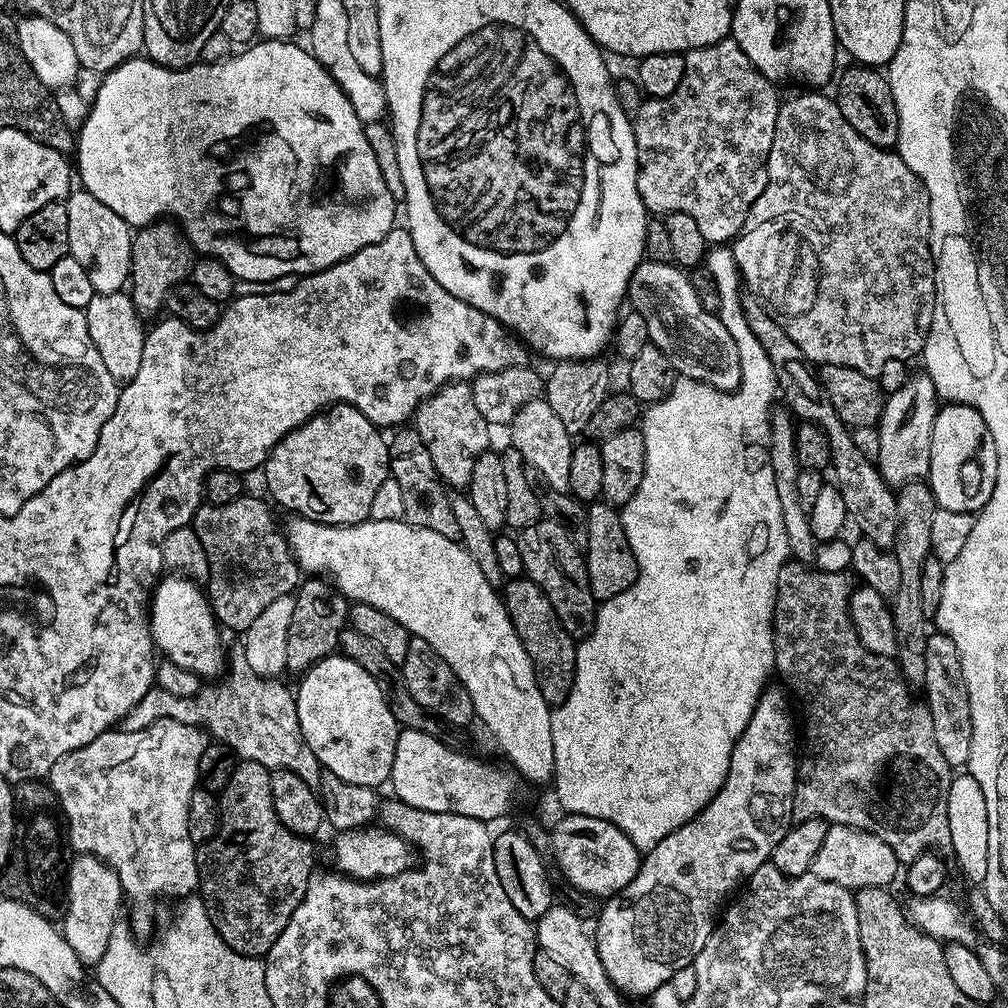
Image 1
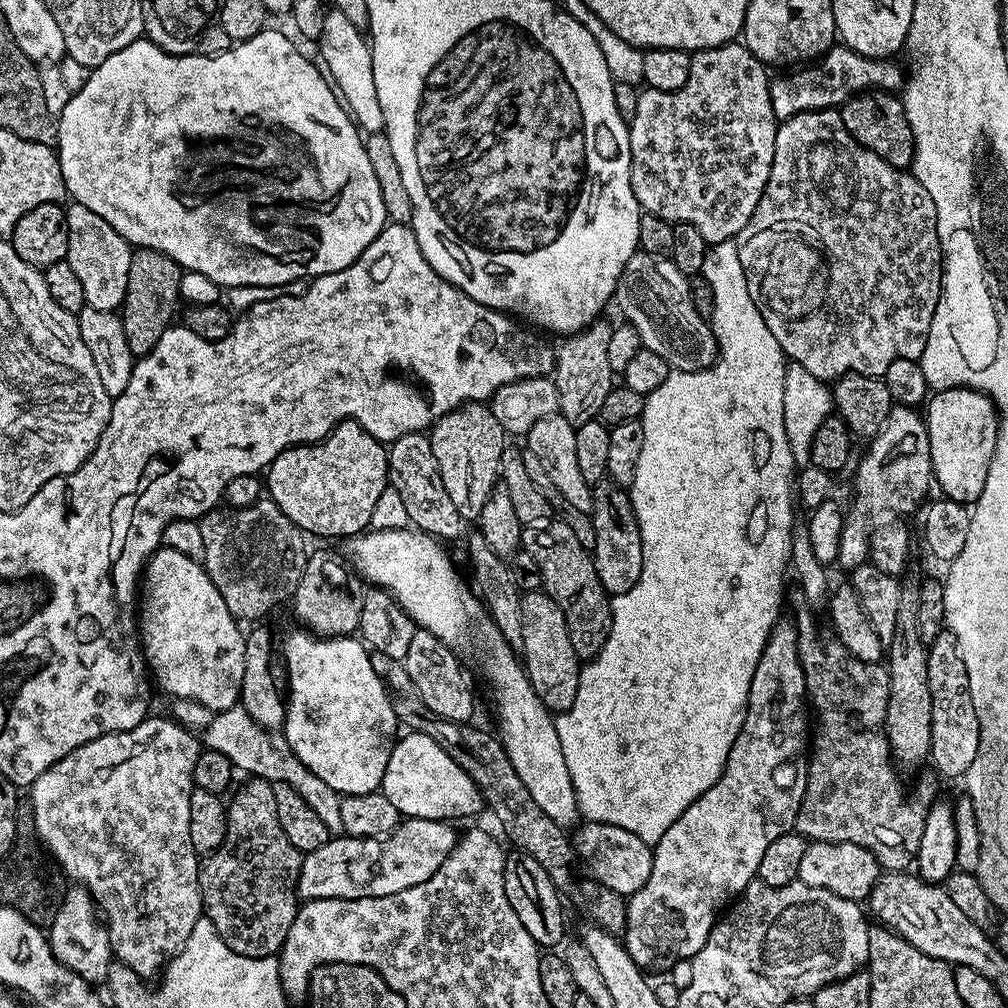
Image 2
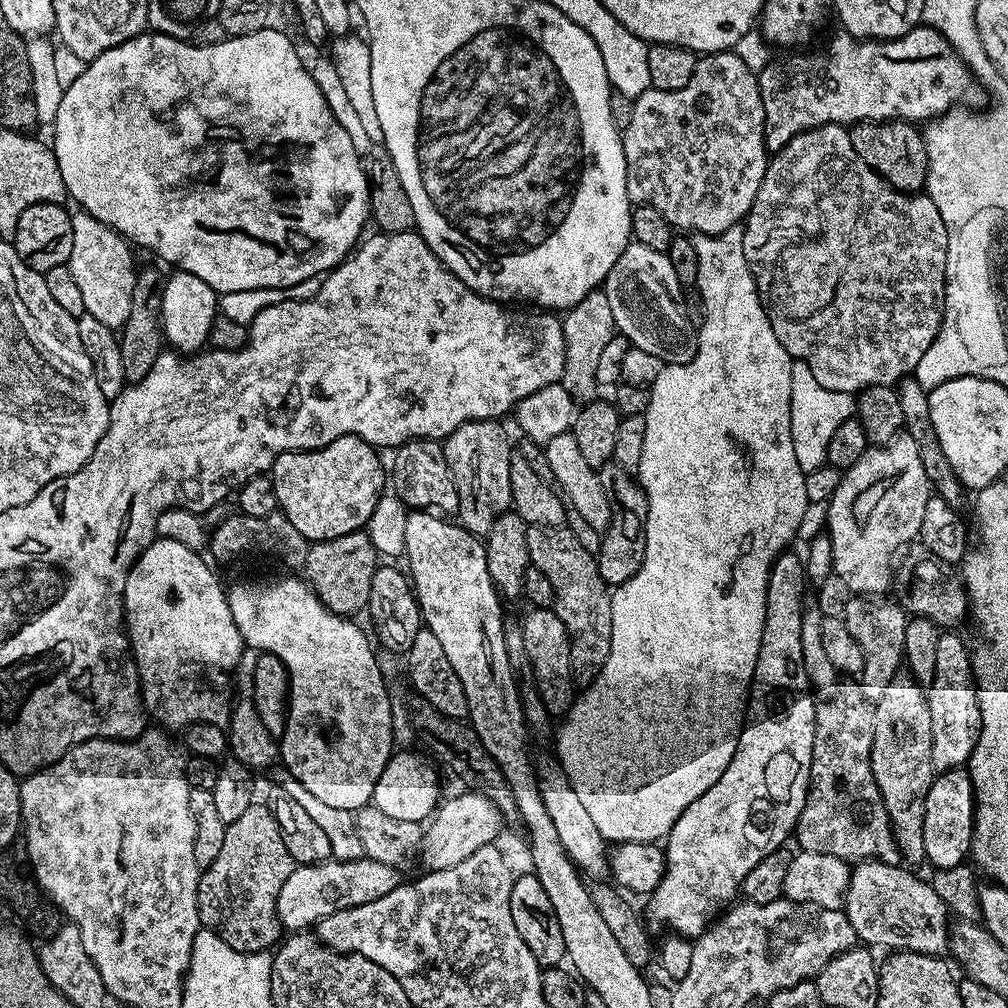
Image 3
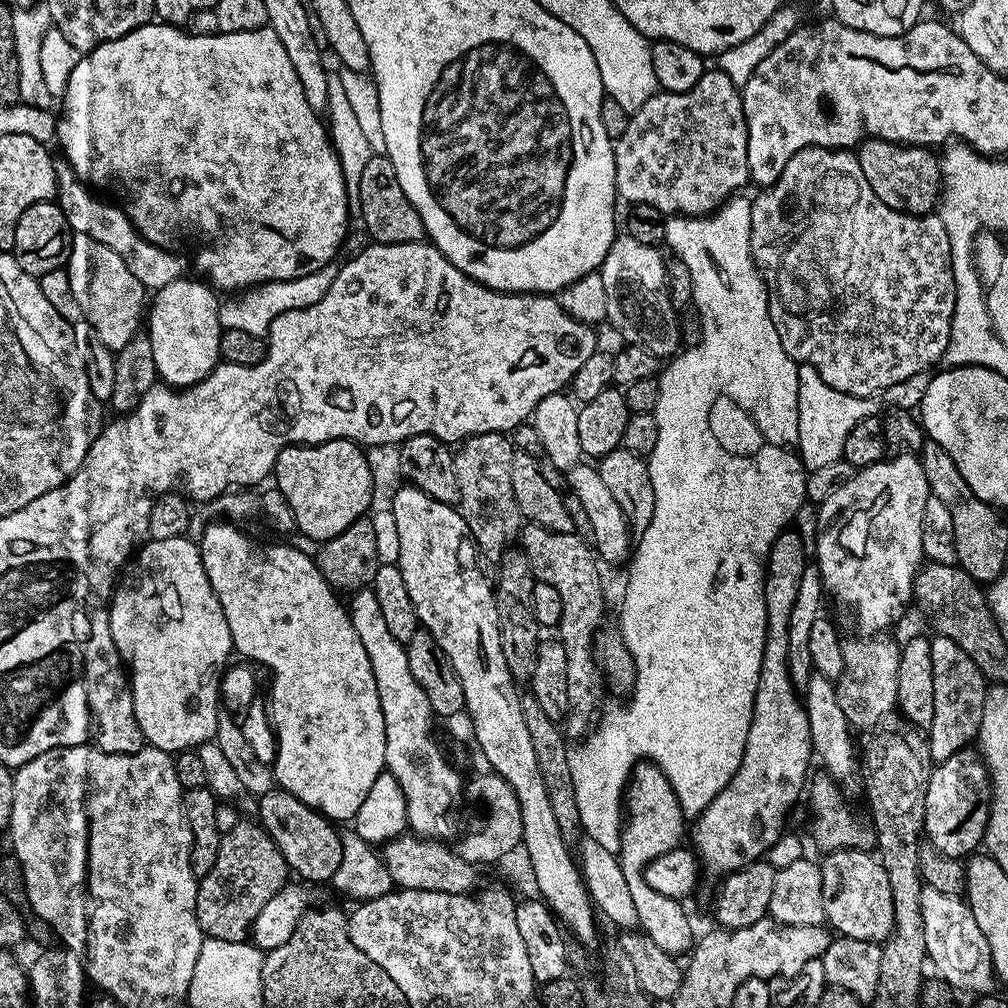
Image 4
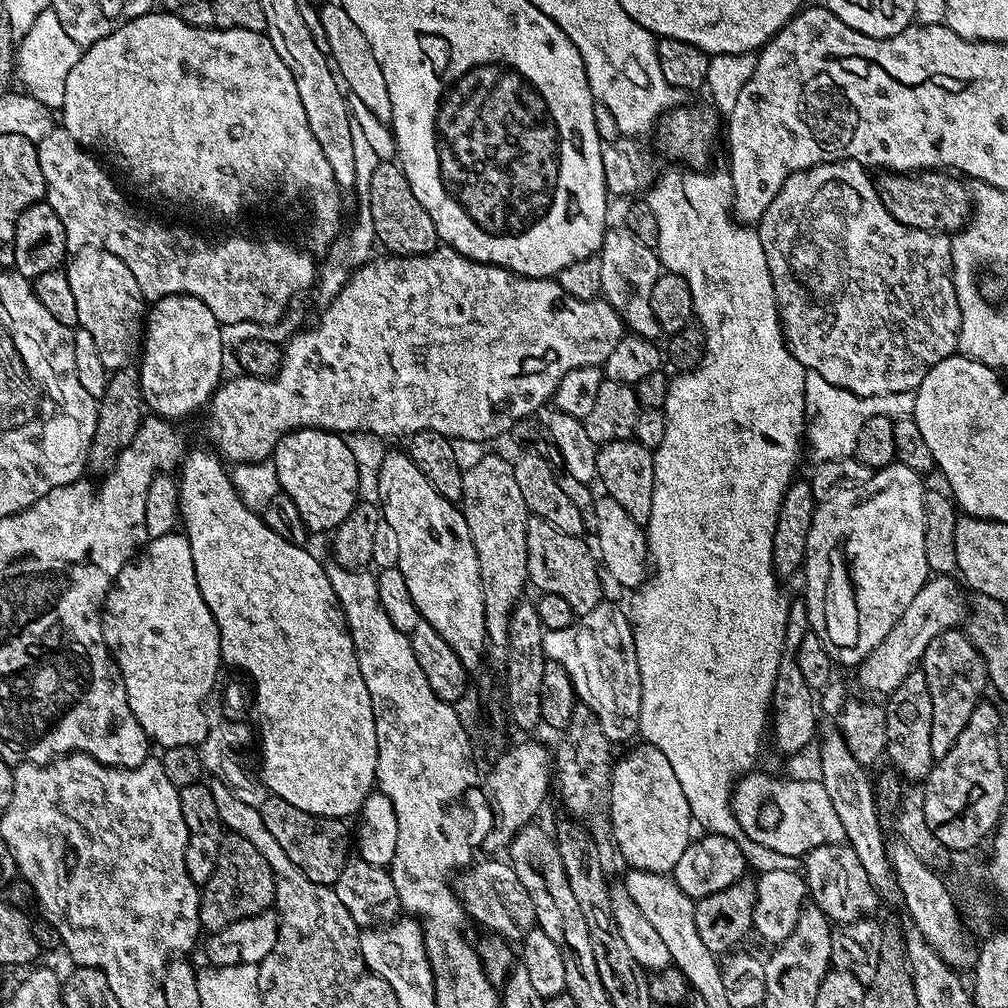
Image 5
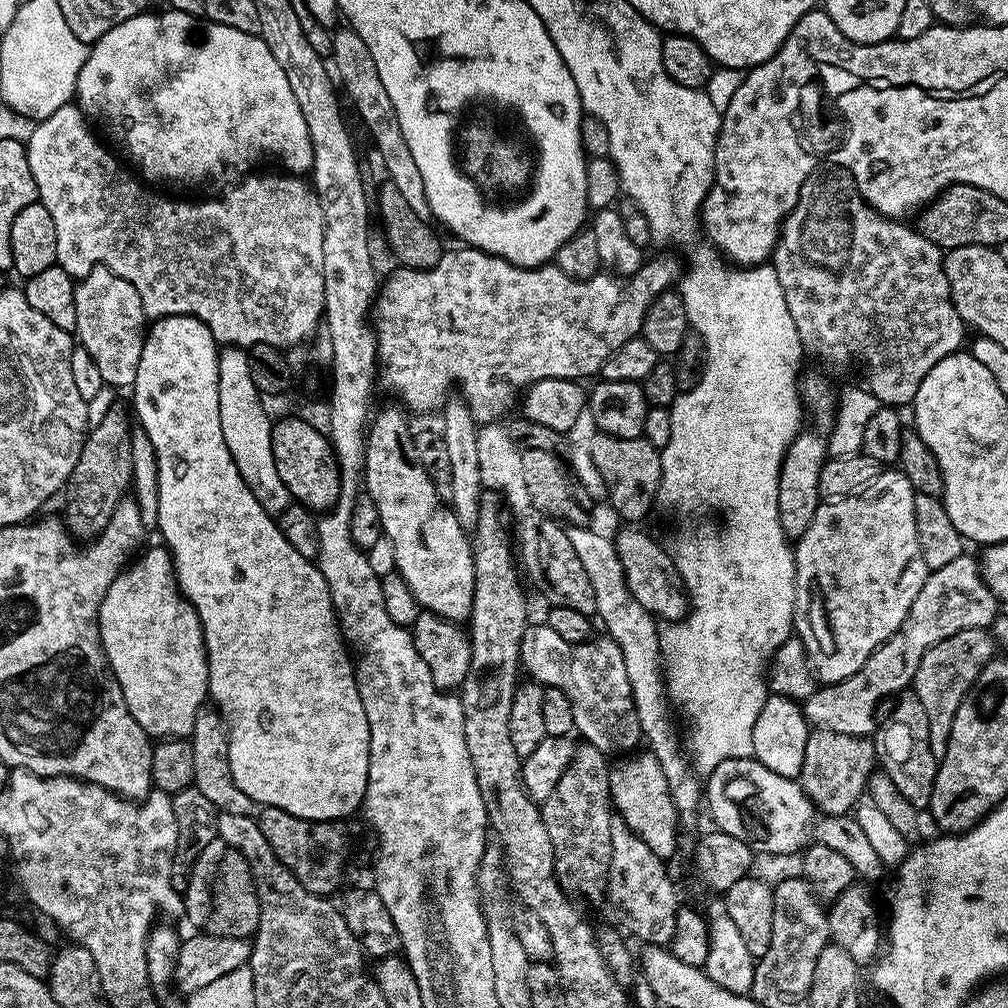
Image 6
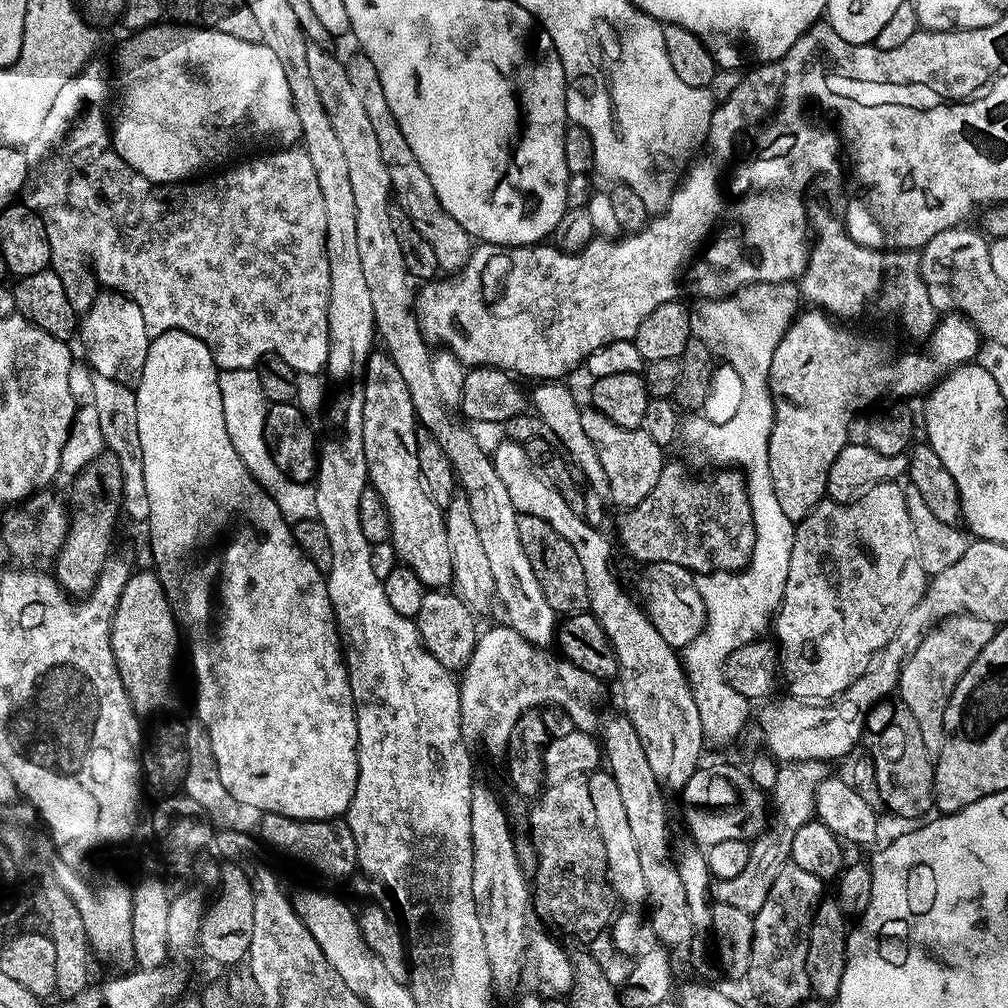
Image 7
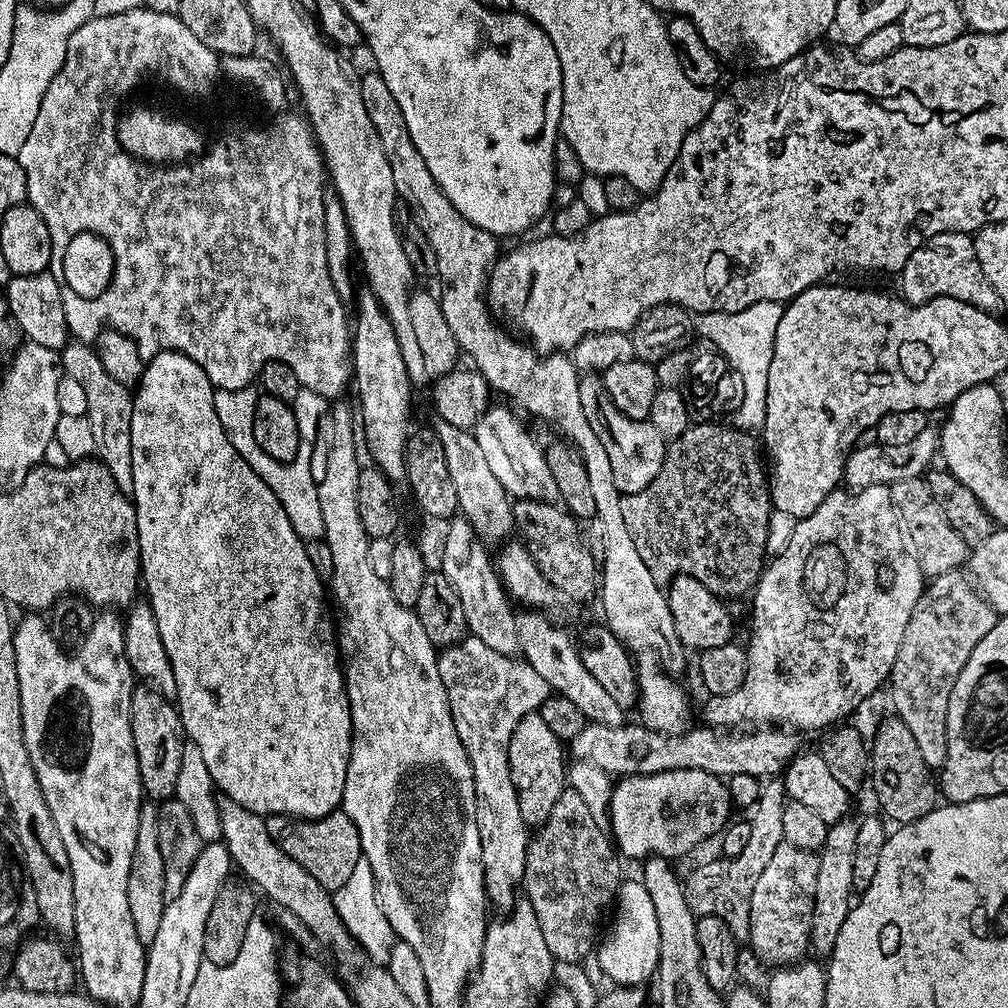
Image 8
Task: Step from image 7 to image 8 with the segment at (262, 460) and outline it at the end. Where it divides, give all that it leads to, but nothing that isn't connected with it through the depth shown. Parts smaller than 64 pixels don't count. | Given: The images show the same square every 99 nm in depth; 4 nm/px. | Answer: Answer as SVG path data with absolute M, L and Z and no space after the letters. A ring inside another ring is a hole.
M252 386L214 391L214 410L218 410L218 422L222 422L222 430L226 430L226 438L230 438L234 450L238 450L238 454L252 467L254 474L258 474L258 478L262 478L262 482L266 482L266 486L274 490L278 502L282 502L282 510L286 510L286 518L290 518L290 526L294 526L301 540L319 540L324 535L324 523L322 502L318 502L317 480L312 477L313 468L304 468L304 460L300 460L300 464L294 463L292 459L287 462L283 459L275 460L272 452L263 452L258 442L254 442L254 410L257 399L257 389Z

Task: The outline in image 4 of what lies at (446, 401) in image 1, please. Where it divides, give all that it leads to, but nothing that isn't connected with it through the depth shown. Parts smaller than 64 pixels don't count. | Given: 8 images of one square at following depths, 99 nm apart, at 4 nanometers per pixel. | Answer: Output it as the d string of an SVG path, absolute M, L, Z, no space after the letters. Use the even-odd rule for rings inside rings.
M503 432L470 436L459 445L460 452L458 448L455 453L460 487L458 511L485 561L499 561L522 531L522 517L514 502L514 485L510 482L514 445L508 439Z

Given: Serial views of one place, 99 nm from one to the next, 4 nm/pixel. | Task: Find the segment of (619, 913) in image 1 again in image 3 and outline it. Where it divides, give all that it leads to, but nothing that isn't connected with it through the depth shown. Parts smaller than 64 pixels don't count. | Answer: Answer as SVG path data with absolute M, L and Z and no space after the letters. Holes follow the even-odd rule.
M792 551L781 552L770 566L762 646L758 646L758 662L754 666L752 687L748 689L746 701L746 723L741 727L734 758L730 758L730 766L722 770L722 778L718 778L718 782L714 782L702 798L690 802L690 806L682 810L678 822L674 822L668 831L664 848L664 877L647 897L647 919L668 920L671 931L678 936L695 938L708 931L713 921L737 899L743 880L759 860L785 847L784 839L795 833L802 806L806 802L818 700L808 683L802 660L802 616L806 599L804 561L801 553Z

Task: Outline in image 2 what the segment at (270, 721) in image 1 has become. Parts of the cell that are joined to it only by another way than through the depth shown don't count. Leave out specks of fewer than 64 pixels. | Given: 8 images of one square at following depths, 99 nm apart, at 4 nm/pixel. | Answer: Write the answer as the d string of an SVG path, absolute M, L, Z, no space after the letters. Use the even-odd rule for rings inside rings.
M243 706L227 708L225 712L215 713L208 728L202 732L202 744L204 748L213 748L226 754L226 758L230 758L230 762L239 771L241 768L242 771L248 772L244 774L261 776L263 780L273 782L281 780L294 786L294 790L298 790L298 794L302 794L302 798L306 798L310 810L314 810L314 814L318 814L318 818L322 818L329 833L344 832L340 793L330 786L326 786L326 782L322 782L322 778L318 778L318 774L314 774L301 762L298 754L292 752L292 747L289 746L288 739L284 735L254 722L254 718L250 718L250 714Z

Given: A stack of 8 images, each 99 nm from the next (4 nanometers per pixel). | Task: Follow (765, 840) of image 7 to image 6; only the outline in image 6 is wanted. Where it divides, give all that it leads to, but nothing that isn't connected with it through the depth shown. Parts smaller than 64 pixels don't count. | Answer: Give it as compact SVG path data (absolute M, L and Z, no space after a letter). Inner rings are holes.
M825 731L819 735L820 745L817 748L815 739L809 738L806 742L806 758L802 762L798 783L823 815L842 816L861 799L869 777L877 767L876 745L862 736Z

